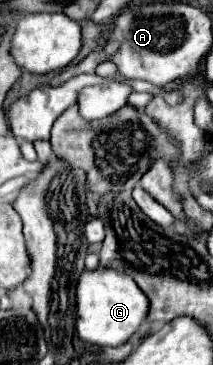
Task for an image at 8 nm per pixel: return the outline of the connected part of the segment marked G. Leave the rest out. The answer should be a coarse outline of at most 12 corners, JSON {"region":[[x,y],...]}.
{"region":[[84,270],[76,290],[80,340],[120,346],[146,320],[130,276]]}

